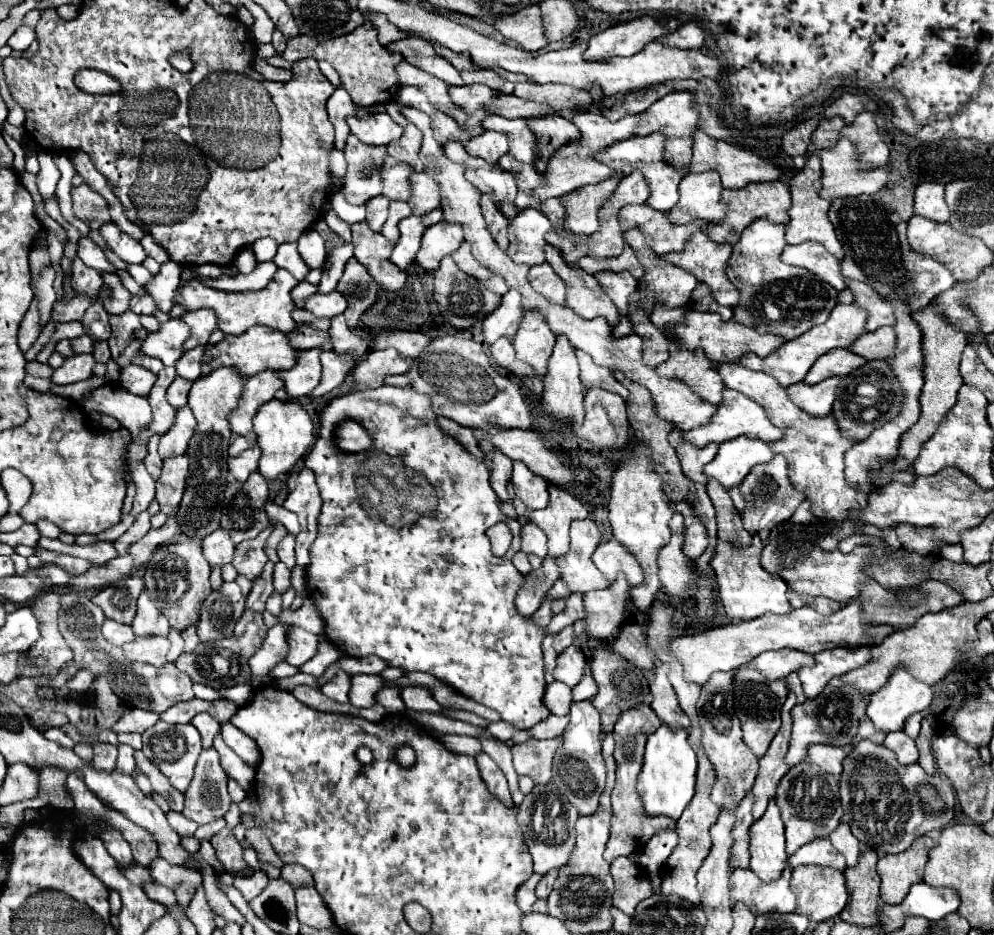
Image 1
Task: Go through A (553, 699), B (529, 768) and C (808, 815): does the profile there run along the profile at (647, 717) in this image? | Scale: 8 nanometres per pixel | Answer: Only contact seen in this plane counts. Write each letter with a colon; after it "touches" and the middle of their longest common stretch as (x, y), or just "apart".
A: apart
B: apart
C: apart

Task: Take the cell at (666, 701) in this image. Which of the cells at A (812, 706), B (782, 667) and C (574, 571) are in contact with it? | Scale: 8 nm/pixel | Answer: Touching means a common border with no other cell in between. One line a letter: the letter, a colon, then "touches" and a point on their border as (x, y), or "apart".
A: apart
B: apart
C: apart

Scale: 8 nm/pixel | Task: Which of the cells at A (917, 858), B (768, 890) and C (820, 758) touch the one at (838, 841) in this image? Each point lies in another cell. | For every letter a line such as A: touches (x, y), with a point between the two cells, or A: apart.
A: apart
B: apart
C: apart

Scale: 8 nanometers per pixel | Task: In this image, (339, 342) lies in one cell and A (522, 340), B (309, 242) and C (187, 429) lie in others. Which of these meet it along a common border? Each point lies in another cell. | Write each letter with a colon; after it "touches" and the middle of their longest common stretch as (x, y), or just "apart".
A: apart
B: apart
C: apart

